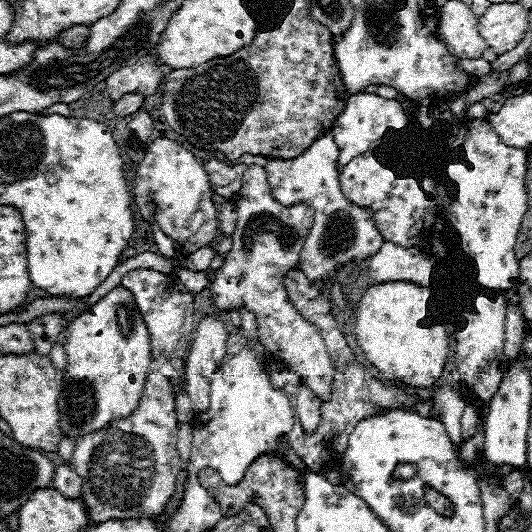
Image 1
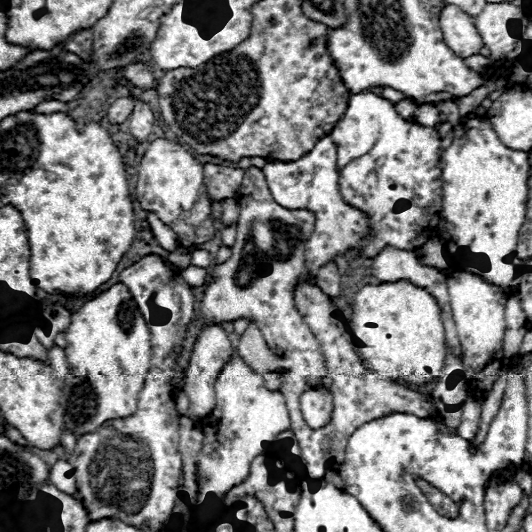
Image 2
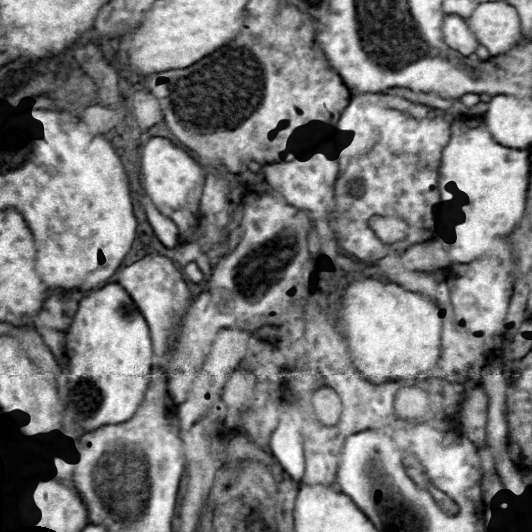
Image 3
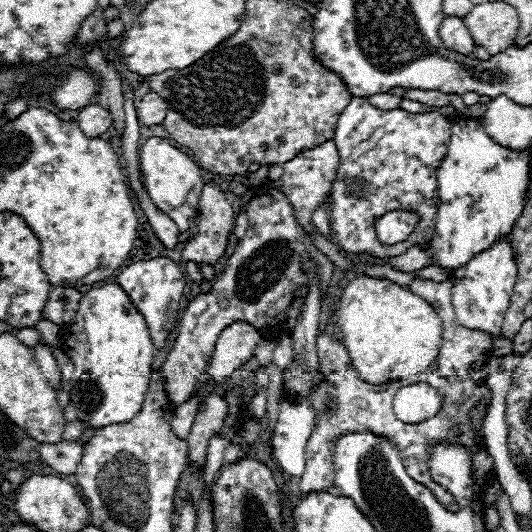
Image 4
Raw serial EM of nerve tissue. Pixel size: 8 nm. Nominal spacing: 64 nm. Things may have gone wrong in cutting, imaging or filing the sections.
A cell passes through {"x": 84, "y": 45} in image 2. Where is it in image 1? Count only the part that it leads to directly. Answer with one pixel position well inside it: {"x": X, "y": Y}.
{"x": 75, "y": 37}

